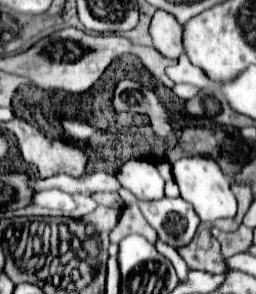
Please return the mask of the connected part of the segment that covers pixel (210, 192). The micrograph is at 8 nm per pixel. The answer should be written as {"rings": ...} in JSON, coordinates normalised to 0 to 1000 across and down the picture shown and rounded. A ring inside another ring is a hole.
{"rings":[[[715,534],[676,554],[676,602],[699,629],[707,670],[754,697],[762,724],[785,752],[848,752],[848,745],[910,745],[926,724],[926,677],[902,650],[895,602],[863,582],[863,568],[816,534]]]}

